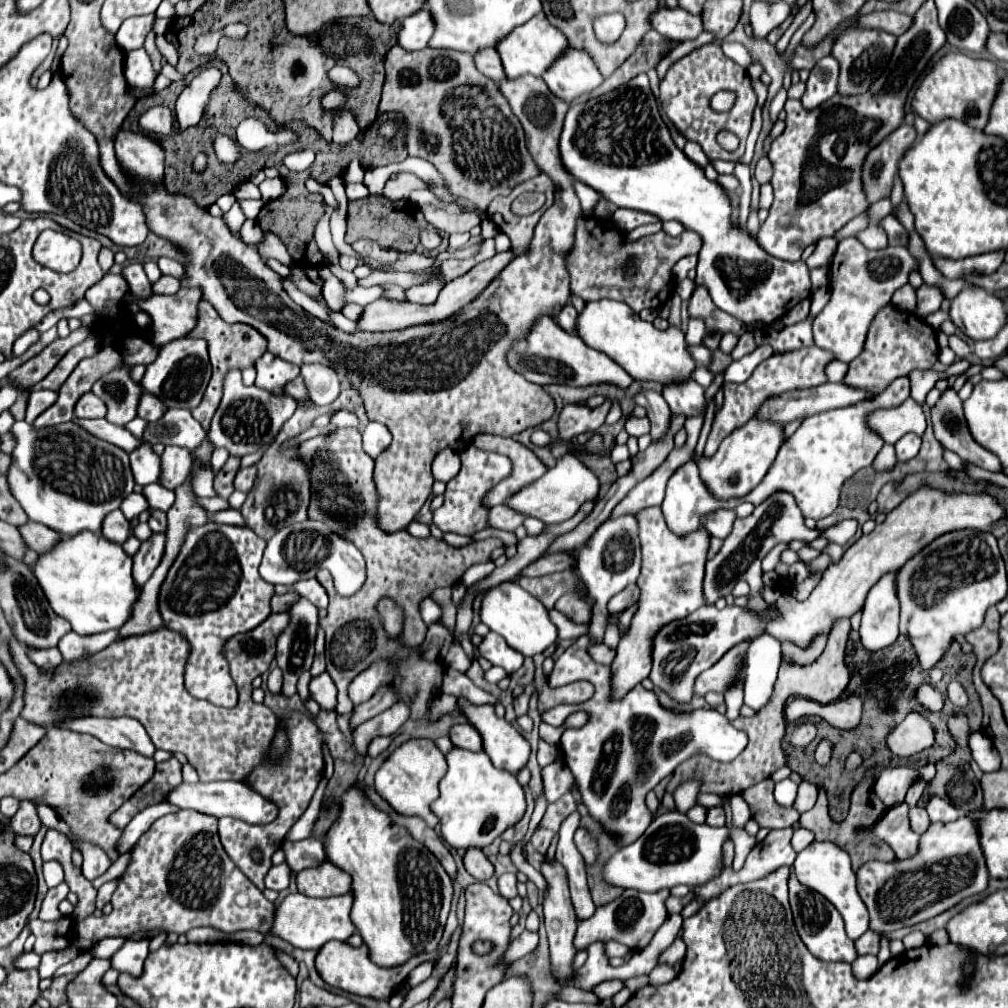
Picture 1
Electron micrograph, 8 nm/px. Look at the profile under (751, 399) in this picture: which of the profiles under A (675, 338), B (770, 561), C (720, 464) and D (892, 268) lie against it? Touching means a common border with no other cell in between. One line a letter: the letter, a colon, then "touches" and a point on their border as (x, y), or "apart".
A: apart
B: apart
C: touches (727, 436)
D: touches (825, 349)

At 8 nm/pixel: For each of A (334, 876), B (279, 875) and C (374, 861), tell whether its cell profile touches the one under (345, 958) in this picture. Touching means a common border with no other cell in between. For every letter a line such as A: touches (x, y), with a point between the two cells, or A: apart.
A: apart
B: apart
C: touches (394, 966)

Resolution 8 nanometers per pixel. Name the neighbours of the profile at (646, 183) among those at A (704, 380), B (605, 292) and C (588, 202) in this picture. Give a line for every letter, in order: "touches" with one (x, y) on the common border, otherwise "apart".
A: apart
B: touches (698, 236)
C: touches (589, 185)

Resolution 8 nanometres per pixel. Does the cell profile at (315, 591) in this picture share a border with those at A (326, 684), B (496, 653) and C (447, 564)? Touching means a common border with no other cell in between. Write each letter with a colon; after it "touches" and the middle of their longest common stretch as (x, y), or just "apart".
A: apart
B: apart
C: touches (324, 590)

